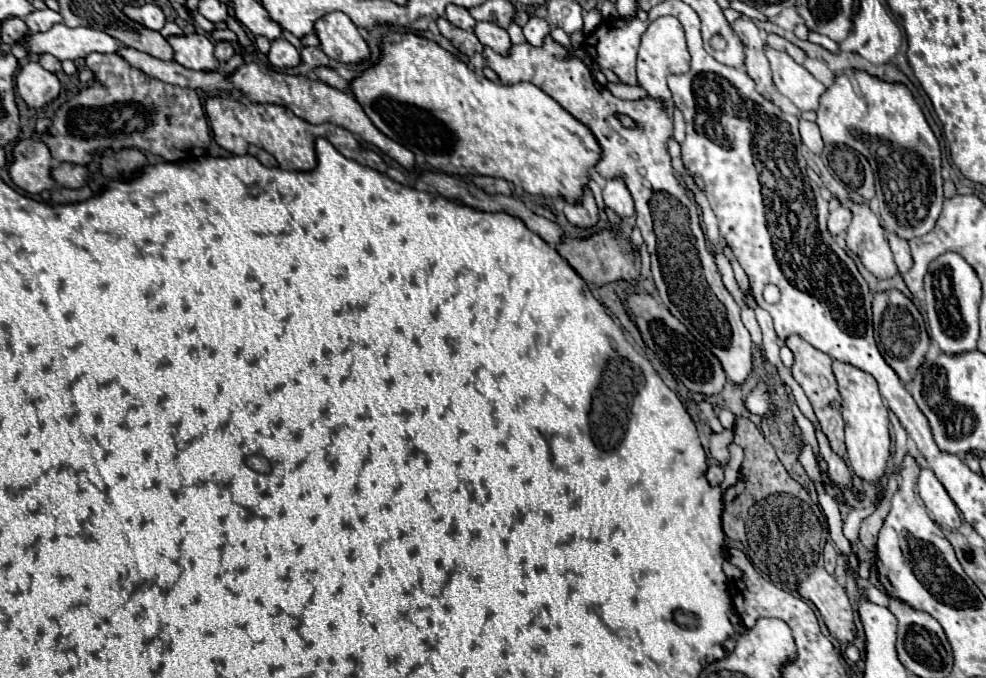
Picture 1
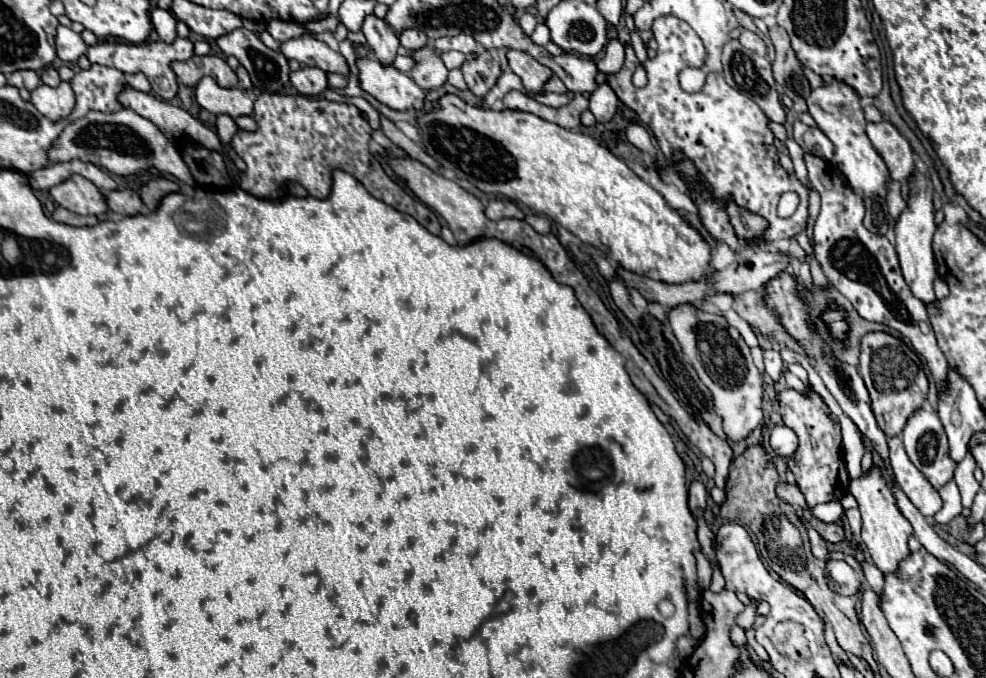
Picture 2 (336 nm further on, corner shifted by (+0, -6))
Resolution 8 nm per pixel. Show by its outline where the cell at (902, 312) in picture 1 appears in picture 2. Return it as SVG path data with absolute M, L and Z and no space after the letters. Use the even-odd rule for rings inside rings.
M869 332L861 340L859 360L859 372L869 390L877 424L887 436L901 434L907 418L927 400L927 376L921 358L913 348L905 346L901 338L895 338L887 332Z

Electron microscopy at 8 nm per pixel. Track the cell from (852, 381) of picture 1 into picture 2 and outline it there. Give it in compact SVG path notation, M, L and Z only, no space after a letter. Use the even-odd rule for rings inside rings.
M871 466L867 474L851 480L849 482L849 494L853 494L855 500L859 502L861 520L863 520L861 538L863 538L865 546L869 548L869 554L871 554L875 566L883 574L889 574L889 572L897 570L897 564L901 562L901 558L905 558L905 554L909 554L907 538L913 534L913 528L909 526L909 520L897 508L895 496L891 492L891 484L883 476L881 466Z

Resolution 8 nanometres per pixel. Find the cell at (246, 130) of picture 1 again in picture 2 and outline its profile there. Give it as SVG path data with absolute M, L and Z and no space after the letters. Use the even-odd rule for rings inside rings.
M263 92L255 100L253 118L257 122L257 130L239 130L231 142L239 158L247 164L245 172L241 172L241 188L249 194L275 200L275 182L293 180L299 182L313 198L327 198L331 190L331 172L333 168L341 168L347 174L351 172L377 200L397 208L399 212L411 214L431 234L439 234L437 216L421 200L409 196L399 184L395 184L371 156L371 126L361 118L355 106L331 102L319 96L311 98L303 94Z

